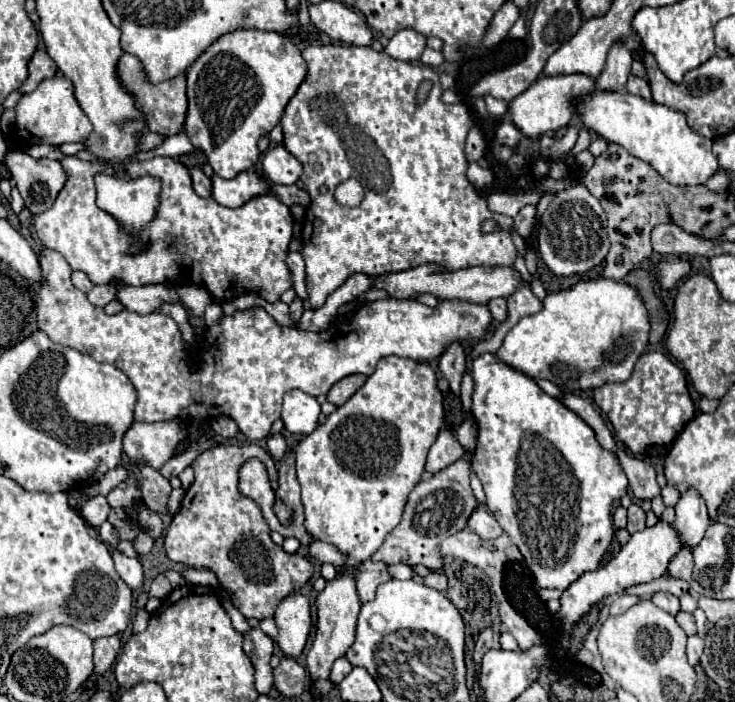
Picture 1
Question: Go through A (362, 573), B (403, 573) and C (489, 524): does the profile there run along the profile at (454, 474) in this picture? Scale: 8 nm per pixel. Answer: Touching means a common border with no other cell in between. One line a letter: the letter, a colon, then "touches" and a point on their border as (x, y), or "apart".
A: touches (379, 561)
B: touches (400, 563)
C: touches (470, 515)

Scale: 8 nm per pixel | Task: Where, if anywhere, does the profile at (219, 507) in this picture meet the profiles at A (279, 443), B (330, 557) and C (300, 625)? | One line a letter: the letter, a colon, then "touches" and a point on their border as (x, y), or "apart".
A: touches (270, 453)
B: touches (310, 559)
C: touches (283, 598)

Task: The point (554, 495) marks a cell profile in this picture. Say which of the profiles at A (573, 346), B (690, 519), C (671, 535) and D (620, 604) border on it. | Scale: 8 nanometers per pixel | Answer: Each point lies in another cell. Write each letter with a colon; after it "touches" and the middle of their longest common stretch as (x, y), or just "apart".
A: touches (513, 367)
B: apart
C: touches (581, 575)
D: apart

